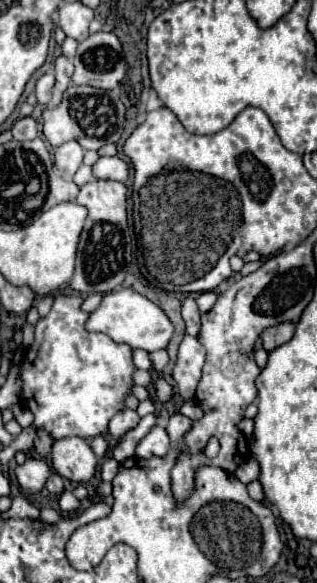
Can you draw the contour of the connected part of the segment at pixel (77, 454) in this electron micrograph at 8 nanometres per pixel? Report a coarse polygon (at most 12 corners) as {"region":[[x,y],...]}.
{"region":[[79,437],[53,443],[55,473],[87,483],[97,457]]}

